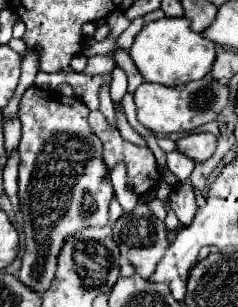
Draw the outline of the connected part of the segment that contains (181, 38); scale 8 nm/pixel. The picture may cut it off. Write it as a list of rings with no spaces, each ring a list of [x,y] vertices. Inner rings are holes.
[[[161,18],[143,26],[129,48],[129,56],[133,58],[145,82],[177,86],[191,80],[201,80],[209,74],[209,68],[215,60],[215,44],[211,44],[211,40],[203,38],[201,34],[191,32],[187,18]]]

